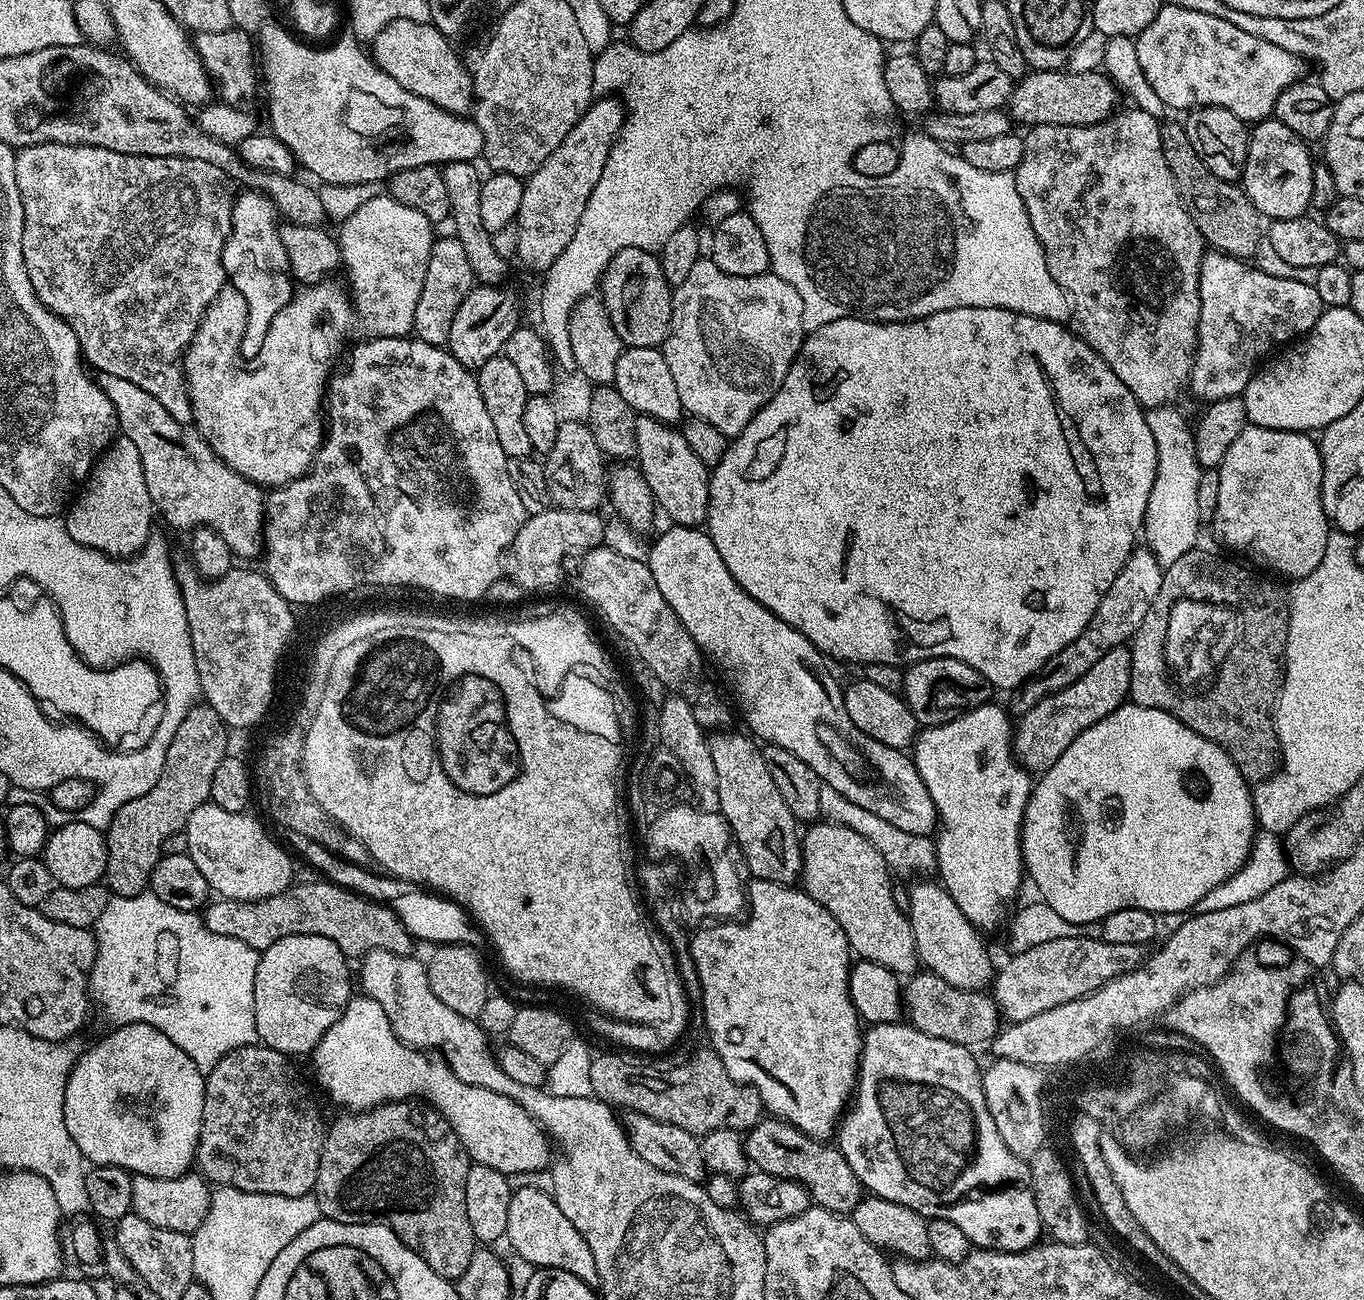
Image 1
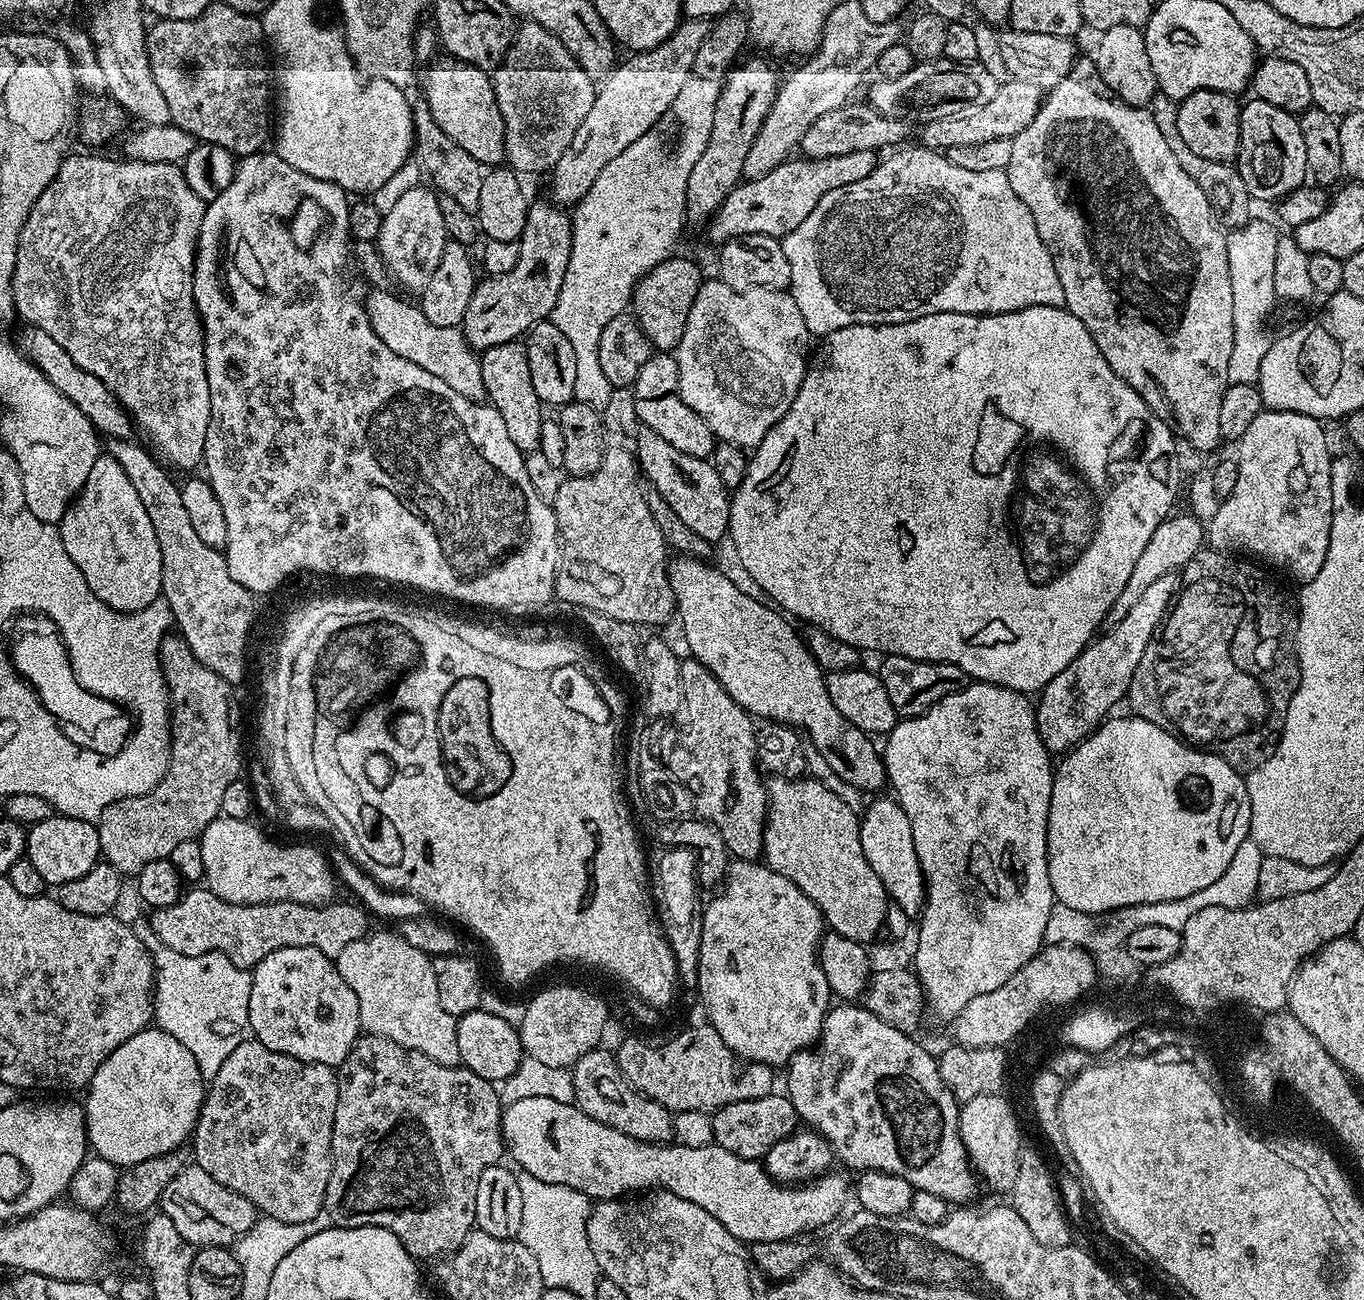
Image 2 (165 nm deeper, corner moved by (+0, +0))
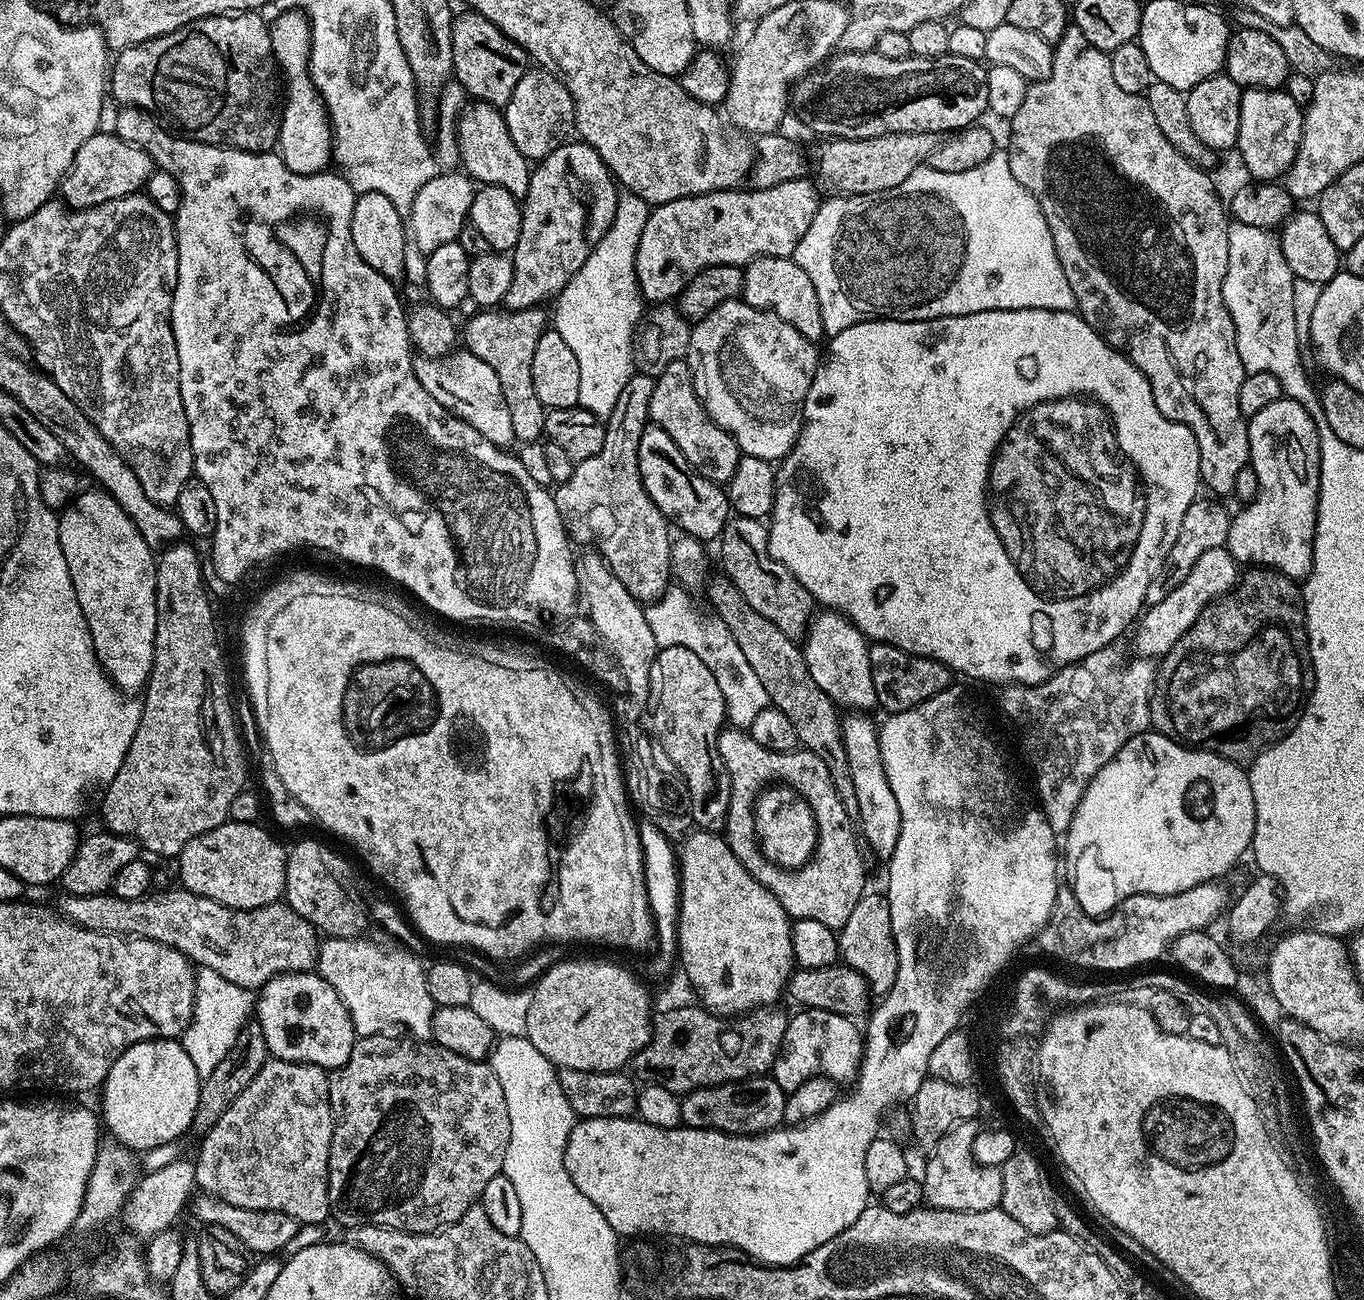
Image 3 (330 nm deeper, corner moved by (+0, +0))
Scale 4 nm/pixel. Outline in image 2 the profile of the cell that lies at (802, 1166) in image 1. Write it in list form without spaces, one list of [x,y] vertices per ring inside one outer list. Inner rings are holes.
[[[773,1094],[762,1098],[750,1098],[746,1102],[730,1102],[730,1106],[722,1106],[711,1113],[712,1138],[722,1150],[730,1150],[730,1154],[738,1154],[747,1160],[763,1161],[770,1146],[782,1142],[791,1132],[797,1131],[798,1117],[794,1106],[788,1101],[787,1095]]]

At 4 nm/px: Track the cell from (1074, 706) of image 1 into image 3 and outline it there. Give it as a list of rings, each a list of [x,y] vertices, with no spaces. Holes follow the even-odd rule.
[[[1227,547],[1206,550],[1182,582],[1168,592],[1160,603],[1151,605],[1139,619],[1134,633],[1135,652],[1144,658],[1158,658],[1168,653],[1178,640],[1213,601],[1232,591],[1239,580],[1240,568]]]

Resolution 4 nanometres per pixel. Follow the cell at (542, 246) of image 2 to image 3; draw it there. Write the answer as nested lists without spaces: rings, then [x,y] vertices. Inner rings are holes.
[[[563,142],[539,161],[532,168],[530,186],[522,197],[522,234],[518,234],[518,242],[510,255],[514,262],[514,279],[510,281],[510,290],[506,290],[504,304],[509,309],[534,308],[543,305],[543,300],[551,301],[574,278],[578,270],[582,270],[582,262],[591,254],[594,242],[610,230],[610,222],[614,222],[618,185],[611,170],[602,162],[598,150],[583,142]]]

